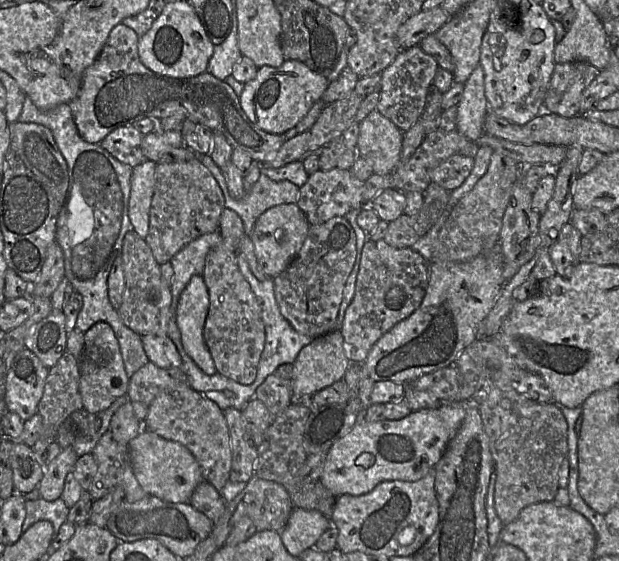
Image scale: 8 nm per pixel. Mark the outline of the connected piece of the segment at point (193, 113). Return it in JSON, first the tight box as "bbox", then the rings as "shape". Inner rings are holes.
{"bbox":[68,24,287,162],"shape":[[[117,24],[95,61],[84,71],[77,96],[68,105],[79,135],[88,143],[100,142],[119,127],[132,126],[143,118],[183,114],[186,119],[221,133],[227,142],[246,152],[252,160],[268,162],[287,141],[283,134],[270,134],[252,123],[234,90],[208,71],[188,78],[160,75],[143,65],[138,55],[139,36],[130,27]]]}

